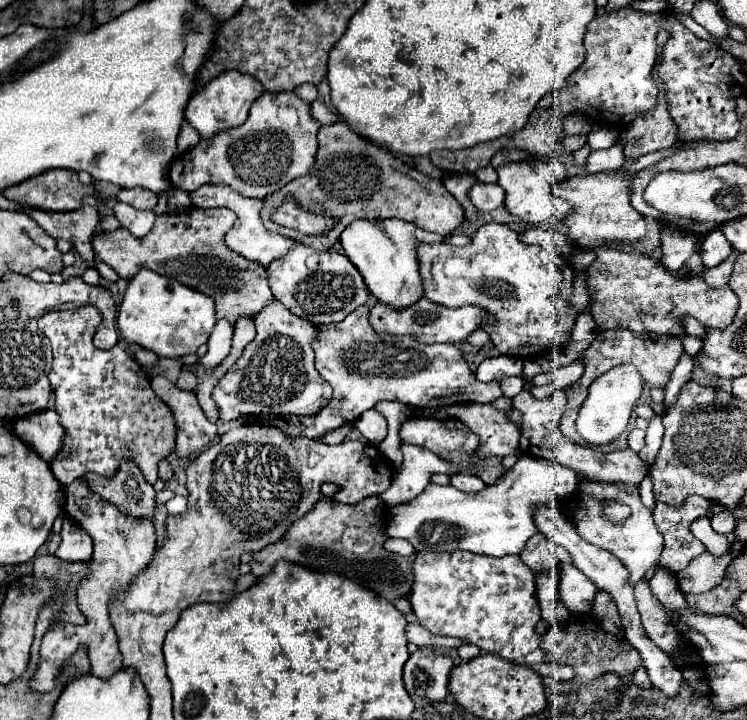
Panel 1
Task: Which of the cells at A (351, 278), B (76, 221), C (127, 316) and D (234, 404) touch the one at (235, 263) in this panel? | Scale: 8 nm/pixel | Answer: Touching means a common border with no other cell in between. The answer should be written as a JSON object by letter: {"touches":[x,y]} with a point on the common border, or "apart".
{"A":{"touches":[269,284]},"B":{"touches":[92,244]},"C":{"touches":[181,284]},"D":{"touches":[264,308]}}

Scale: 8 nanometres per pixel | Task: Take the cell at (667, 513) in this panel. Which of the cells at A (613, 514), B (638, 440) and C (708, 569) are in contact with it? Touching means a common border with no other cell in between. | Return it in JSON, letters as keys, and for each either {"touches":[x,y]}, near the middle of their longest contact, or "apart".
{"A":"apart","B":"apart","C":{"touches":[688,562]}}

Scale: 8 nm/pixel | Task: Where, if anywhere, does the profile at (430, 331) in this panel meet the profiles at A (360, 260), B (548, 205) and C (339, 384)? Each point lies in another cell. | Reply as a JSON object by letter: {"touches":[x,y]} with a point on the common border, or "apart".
{"A":{"touches":[397,307]},"B":"apart","C":{"touches":[404,335]}}

